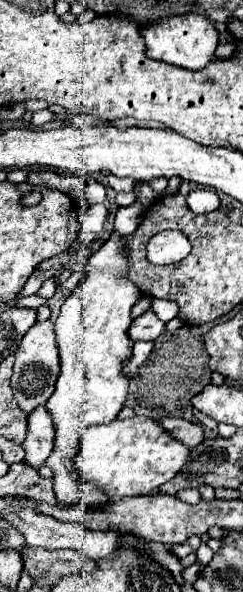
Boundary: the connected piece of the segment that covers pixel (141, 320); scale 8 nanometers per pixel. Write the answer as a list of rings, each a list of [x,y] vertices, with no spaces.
[[[148,309],[146,313],[142,313],[140,317],[136,317],[132,321],[128,333],[134,341],[152,341],[164,331],[164,327],[166,327],[166,323],[160,321],[152,309]]]

